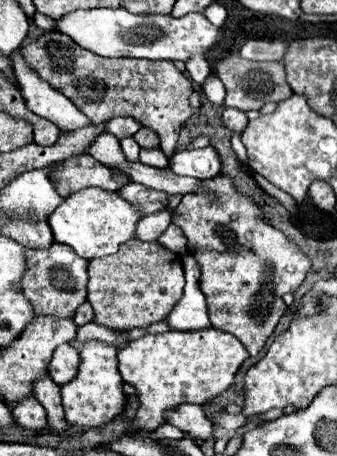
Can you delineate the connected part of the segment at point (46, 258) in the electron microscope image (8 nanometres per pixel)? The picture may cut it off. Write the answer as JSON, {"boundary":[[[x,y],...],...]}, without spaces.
{"boundary":[[[51,244],[47,250],[27,250],[27,272],[23,278],[23,294],[31,300],[35,314],[51,314],[57,318],[73,318],[79,304],[87,300],[87,260],[71,252],[65,244]]]}

